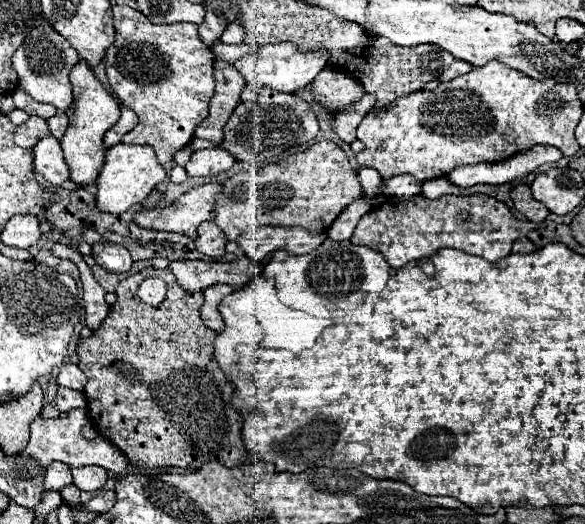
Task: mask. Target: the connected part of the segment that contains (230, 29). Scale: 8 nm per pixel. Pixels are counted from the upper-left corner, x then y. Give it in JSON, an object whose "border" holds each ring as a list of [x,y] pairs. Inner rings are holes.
{"border":[[[234,21],[232,25],[226,27],[226,31],[222,33],[222,43],[228,43],[228,45],[240,43],[240,23],[238,21]]]}

